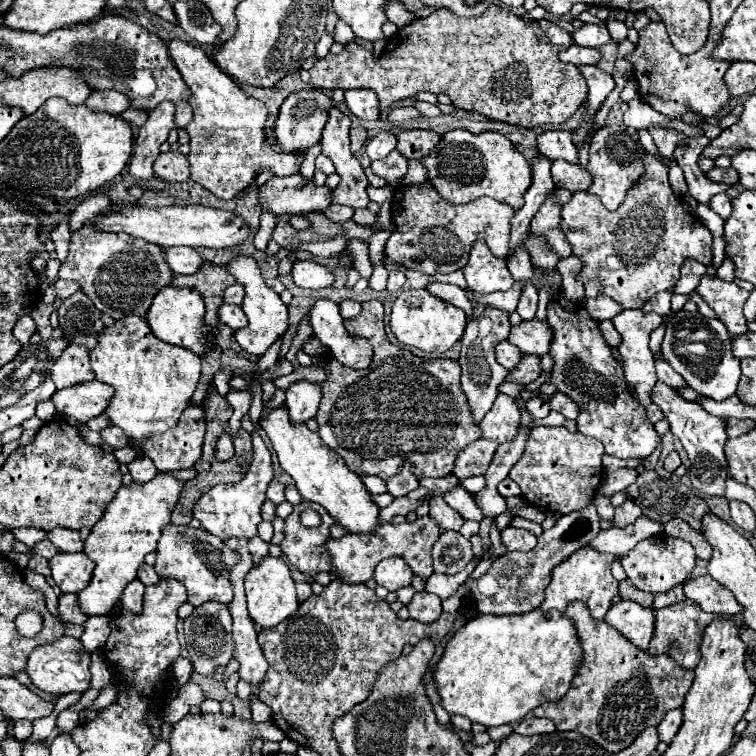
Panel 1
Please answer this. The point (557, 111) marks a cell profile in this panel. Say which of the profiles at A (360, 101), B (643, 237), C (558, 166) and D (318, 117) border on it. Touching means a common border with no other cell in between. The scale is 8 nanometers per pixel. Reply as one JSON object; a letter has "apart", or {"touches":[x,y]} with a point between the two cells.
{"A":{"touches":[371,90]},"B":"apart","C":"apart","D":{"touches":[322,89]}}

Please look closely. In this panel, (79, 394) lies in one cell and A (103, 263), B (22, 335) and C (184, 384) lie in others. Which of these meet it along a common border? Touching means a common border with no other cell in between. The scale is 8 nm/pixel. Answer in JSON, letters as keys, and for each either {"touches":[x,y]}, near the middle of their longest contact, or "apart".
{"A":"apart","B":"apart","C":{"touches":[112,389]}}

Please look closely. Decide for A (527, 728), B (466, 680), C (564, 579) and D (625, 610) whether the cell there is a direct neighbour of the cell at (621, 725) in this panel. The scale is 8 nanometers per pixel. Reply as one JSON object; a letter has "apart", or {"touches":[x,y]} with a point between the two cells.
{"A":{"touches":[548,719]},"B":{"touches":[578,664]},"C":{"touches":[587,608]},"D":{"touches":[623,635]}}

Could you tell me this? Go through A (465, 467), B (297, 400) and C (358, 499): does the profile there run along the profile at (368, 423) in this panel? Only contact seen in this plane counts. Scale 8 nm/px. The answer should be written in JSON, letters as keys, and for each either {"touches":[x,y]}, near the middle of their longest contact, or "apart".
{"A":{"touches":[460,450]},"B":{"touches":[319,401]},"C":{"touches":[337,454]}}

